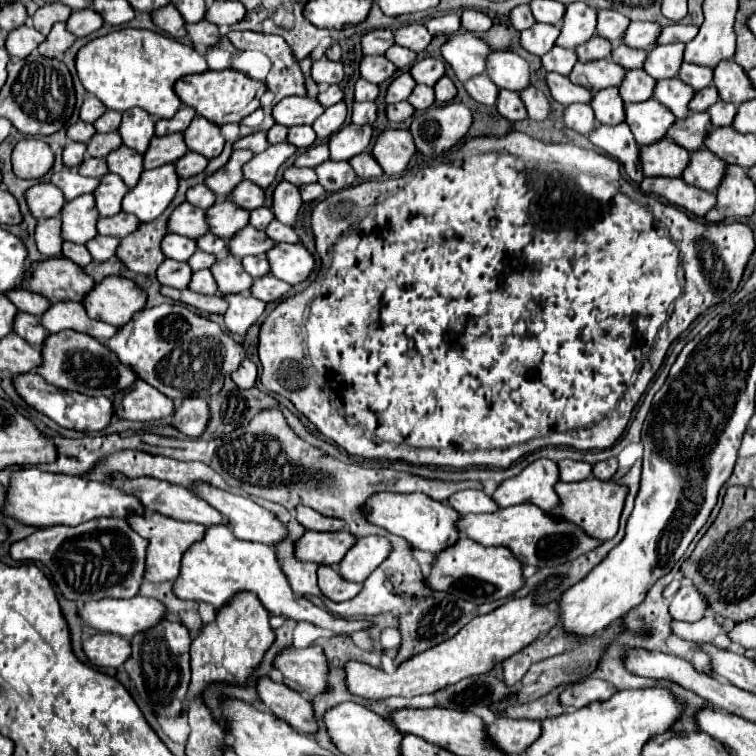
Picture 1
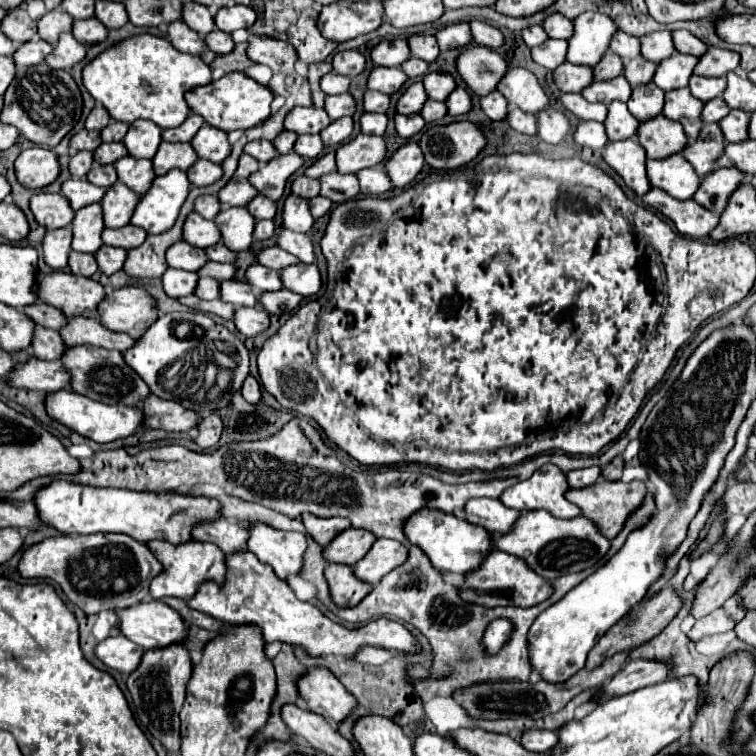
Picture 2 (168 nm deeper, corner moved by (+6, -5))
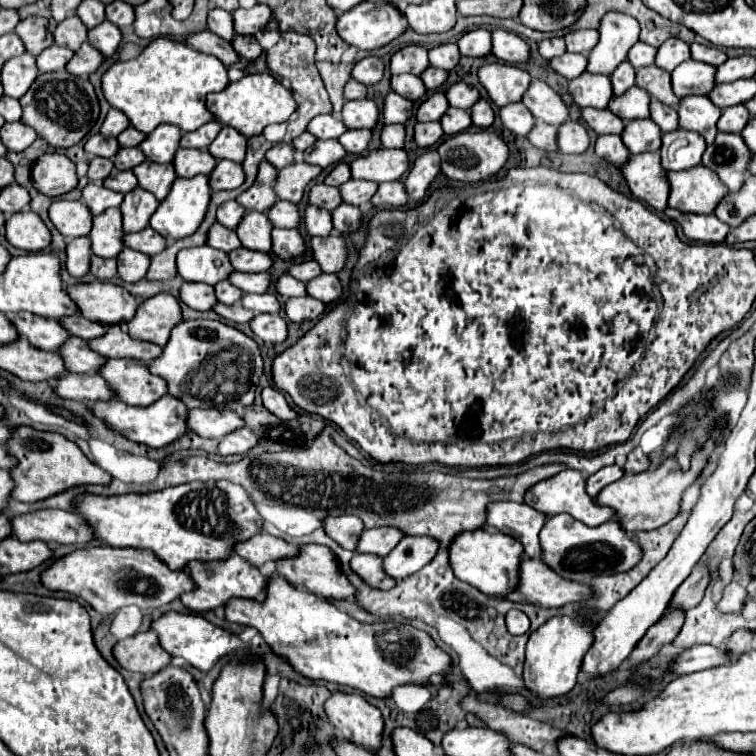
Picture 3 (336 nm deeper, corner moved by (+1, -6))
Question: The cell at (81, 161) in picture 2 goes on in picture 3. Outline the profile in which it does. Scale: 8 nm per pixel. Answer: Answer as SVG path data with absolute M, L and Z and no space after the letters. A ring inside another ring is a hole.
M95 157L89 163L89 179L93 183L103 183L113 171L113 159L105 159L105 157Z

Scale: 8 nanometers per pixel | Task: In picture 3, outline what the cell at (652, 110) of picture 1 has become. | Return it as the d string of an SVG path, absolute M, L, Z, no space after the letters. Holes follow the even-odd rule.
M671 131L663 135L661 145L661 163L669 171L691 169L701 163L701 155L705 151L705 139L699 133L691 131Z

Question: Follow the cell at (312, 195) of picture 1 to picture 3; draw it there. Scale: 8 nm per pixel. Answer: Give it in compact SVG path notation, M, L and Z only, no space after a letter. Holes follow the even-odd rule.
M343 203L331 215L333 215L333 227L341 233L355 233L363 223L363 211L355 205Z

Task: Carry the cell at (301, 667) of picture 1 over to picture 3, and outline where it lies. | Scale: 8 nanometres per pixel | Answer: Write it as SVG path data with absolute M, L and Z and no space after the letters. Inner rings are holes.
M333 693L325 703L325 711L341 739L361 745L373 753L381 749L385 729L383 715L363 697Z

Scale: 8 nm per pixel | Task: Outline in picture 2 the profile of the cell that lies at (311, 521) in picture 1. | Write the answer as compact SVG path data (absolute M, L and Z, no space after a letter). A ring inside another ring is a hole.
M302 514L302 524L306 532L322 546L328 544L342 530L350 528L350 520L346 518L318 518L314 514Z

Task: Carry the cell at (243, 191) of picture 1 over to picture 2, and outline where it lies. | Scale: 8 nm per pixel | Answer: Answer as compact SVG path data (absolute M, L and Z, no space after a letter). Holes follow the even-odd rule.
M258 194L256 198L252 198L252 200L246 204L246 208L248 208L250 214L254 214L256 220L260 220L260 218L272 220L274 214L276 214L276 202L268 200L268 198L262 196L262 194Z

